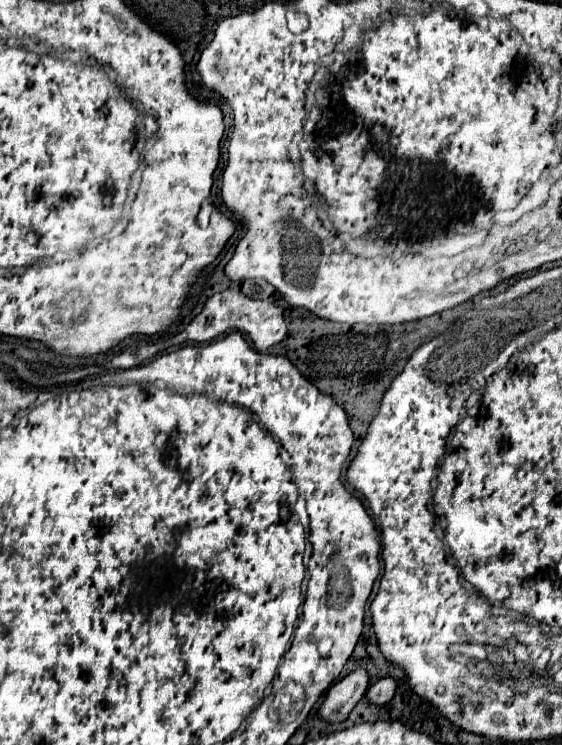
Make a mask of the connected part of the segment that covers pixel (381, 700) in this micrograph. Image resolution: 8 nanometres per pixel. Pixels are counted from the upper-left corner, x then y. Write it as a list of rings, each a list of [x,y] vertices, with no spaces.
[[[382,678],[378,680],[376,684],[372,684],[366,692],[366,698],[368,698],[368,704],[374,704],[374,706],[382,706],[382,704],[388,704],[394,696],[394,690],[396,690],[396,682],[392,678]]]

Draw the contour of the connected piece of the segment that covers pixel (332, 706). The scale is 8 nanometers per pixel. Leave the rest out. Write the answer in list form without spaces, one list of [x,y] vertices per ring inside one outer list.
[[[360,668],[328,688],[326,698],[318,710],[318,716],[330,724],[344,722],[352,712],[352,708],[364,696],[366,688],[368,688],[368,674],[366,670]]]

